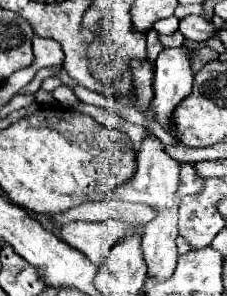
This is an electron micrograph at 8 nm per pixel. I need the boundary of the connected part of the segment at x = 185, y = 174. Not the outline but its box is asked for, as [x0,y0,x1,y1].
[178,162,206,198]

